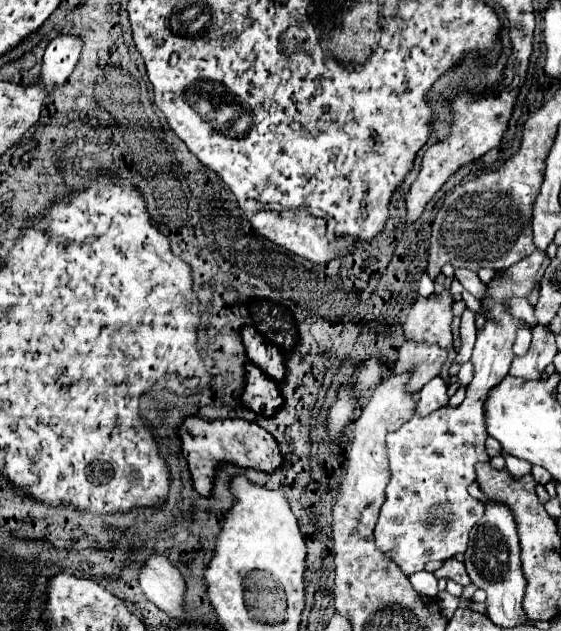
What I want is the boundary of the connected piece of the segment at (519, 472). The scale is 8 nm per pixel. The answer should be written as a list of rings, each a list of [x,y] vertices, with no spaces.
[[[503,454],[503,458],[505,458],[505,468],[511,472],[513,478],[523,478],[525,474],[531,472],[529,462],[523,462],[519,458],[511,458],[511,454]]]

